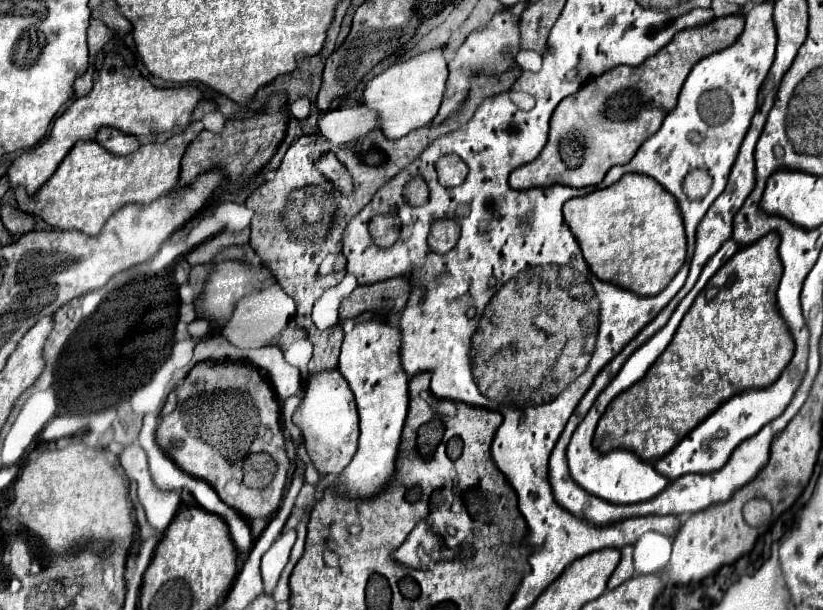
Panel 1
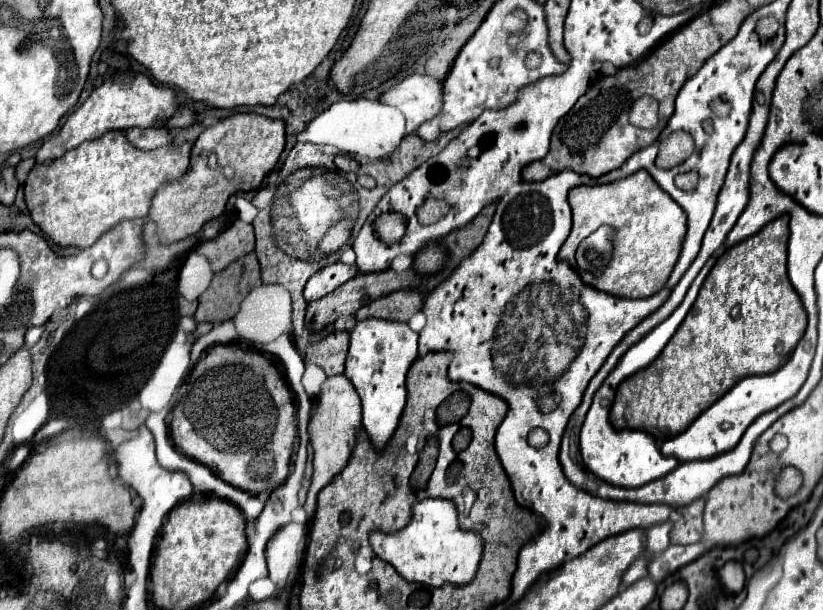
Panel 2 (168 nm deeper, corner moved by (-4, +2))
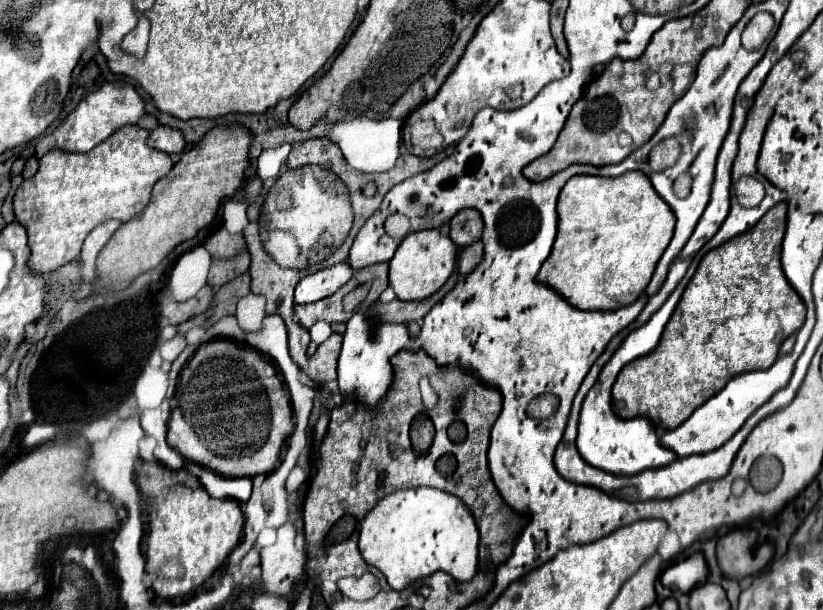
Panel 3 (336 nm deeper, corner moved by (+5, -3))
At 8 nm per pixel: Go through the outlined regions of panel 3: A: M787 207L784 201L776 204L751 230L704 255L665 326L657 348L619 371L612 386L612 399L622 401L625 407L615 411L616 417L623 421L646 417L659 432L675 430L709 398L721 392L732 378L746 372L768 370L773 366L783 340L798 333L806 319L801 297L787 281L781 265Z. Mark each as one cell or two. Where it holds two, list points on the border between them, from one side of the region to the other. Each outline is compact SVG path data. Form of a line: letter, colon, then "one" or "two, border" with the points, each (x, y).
A: one

